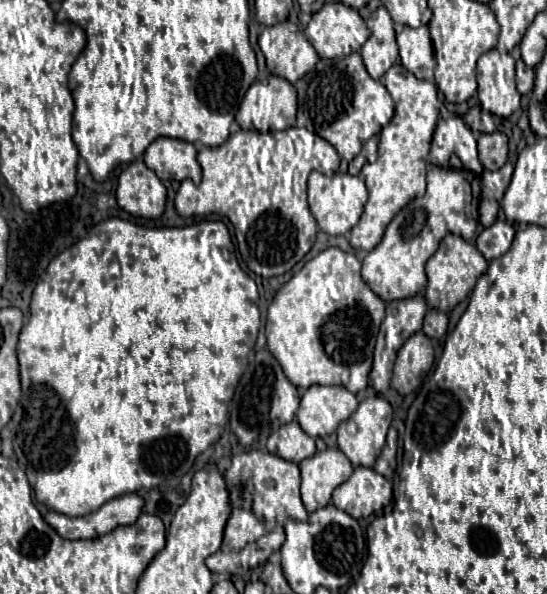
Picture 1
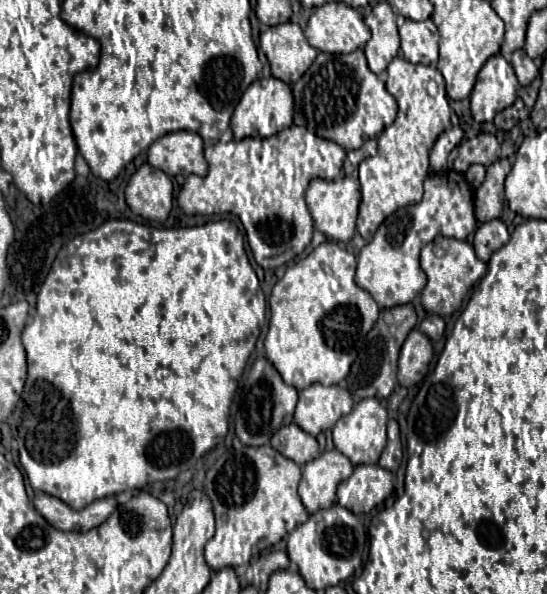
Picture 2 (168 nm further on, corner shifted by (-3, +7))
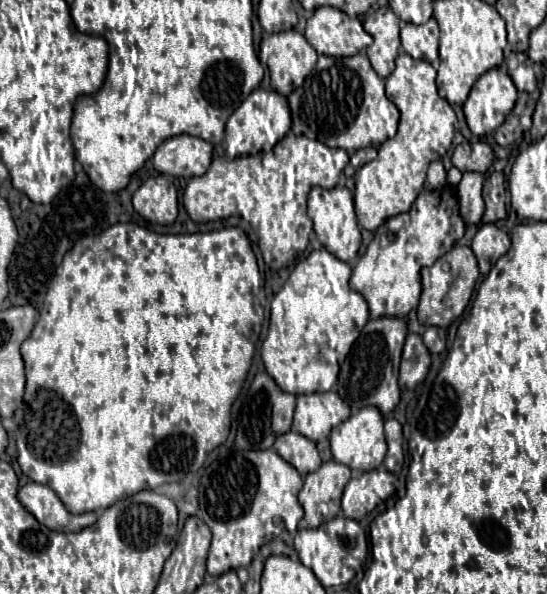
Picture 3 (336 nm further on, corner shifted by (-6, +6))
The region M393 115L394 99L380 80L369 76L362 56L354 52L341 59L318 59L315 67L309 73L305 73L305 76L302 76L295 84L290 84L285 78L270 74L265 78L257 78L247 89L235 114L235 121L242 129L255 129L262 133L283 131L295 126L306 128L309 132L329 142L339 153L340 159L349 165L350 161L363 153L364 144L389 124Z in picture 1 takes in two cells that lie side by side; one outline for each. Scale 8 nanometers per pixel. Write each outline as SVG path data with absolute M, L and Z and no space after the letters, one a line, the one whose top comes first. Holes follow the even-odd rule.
M358 52L341 59L318 59L315 67L297 80L294 86L297 89L298 101L296 126L306 128L309 132L329 142L347 165L357 155L363 153L364 144L373 136L378 135L382 128L393 119L394 99L380 80L369 76L362 56Z
M269 74L265 78L257 78L247 89L235 114L235 121L242 129L255 129L262 133L283 131L296 126L297 109L297 89L294 84L280 76Z

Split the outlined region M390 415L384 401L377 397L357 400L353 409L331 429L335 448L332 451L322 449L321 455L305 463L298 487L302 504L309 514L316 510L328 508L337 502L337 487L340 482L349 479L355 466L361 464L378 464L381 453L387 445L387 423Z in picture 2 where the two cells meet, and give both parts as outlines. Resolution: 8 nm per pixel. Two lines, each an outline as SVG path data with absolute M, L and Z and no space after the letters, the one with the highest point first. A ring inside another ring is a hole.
M377 397L357 400L353 409L345 415L331 429L335 449L346 455L353 465L378 464L381 453L387 445L387 423L390 415L384 401Z
M339 450L325 451L305 463L298 487L302 504L309 514L328 508L337 502L337 487L340 482L349 479L355 465Z

